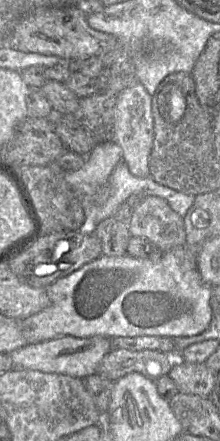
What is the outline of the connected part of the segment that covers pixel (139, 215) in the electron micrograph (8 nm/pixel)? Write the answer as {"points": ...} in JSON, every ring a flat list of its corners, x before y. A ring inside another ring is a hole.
{"points":[[147,196,133,207,128,229,132,236,149,240,161,251,186,242,183,217,157,196]]}

